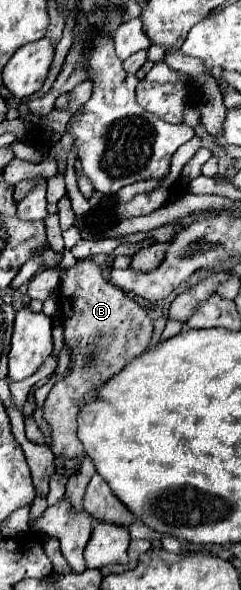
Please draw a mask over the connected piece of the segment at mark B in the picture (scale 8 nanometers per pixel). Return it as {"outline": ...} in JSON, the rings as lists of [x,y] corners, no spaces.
{"outline":[[[79,260],[67,268],[59,288],[61,312],[65,316],[65,342],[71,346],[71,374],[57,382],[45,400],[45,420],[53,434],[53,454],[85,456],[83,444],[77,438],[77,412],[85,402],[91,402],[97,388],[113,378],[121,368],[143,354],[149,346],[153,322],[147,312],[129,298],[123,290],[105,280],[103,270],[93,260]]]}

